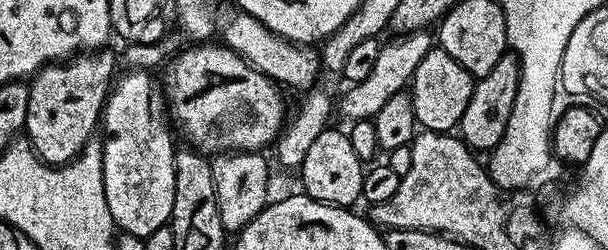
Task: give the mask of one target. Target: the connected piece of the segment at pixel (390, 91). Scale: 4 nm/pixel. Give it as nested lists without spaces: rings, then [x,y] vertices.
[[[427,30],[411,31],[409,35],[397,34],[387,44],[381,46],[378,57],[374,61],[374,69],[361,83],[349,86],[348,92],[338,99],[338,111],[348,118],[348,121],[357,119],[375,120],[377,113],[382,111],[387,103],[390,103],[395,95],[405,90],[408,82],[413,82],[414,76],[419,72],[422,57],[426,57],[428,51],[433,50],[434,39],[428,36]]]

